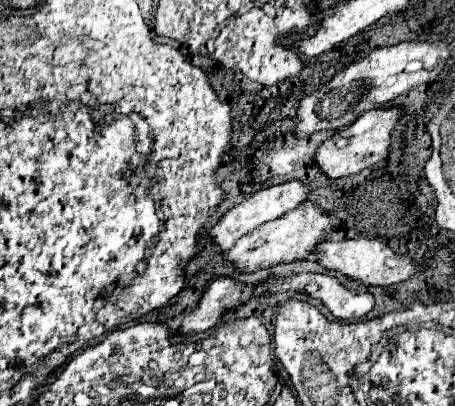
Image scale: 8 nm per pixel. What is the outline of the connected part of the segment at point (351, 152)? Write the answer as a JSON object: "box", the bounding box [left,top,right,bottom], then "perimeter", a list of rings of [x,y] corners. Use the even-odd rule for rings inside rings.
{"box":[314,106,406,178],"perimeter":[[[392,106],[392,108],[378,108],[378,110],[370,110],[364,112],[354,124],[350,124],[348,128],[344,128],[340,134],[332,134],[326,142],[322,142],[322,146],[318,148],[314,160],[316,164],[322,168],[322,172],[328,178],[342,178],[342,176],[350,176],[356,174],[372,164],[378,164],[382,160],[386,160],[388,152],[390,152],[390,144],[392,144],[392,132],[394,126],[406,116],[404,106]],[[338,136],[342,138],[352,138],[350,144],[346,148],[338,146]]]}

